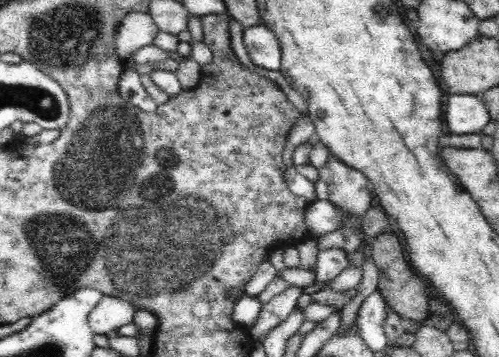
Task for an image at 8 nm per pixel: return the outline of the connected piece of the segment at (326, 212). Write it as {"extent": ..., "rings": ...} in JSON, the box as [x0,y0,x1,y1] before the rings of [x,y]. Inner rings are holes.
{"extent":[305,199,346,236],"rings":[[[316,199],[306,208],[305,222],[309,236],[322,236],[340,229],[346,215],[330,199]]]}

